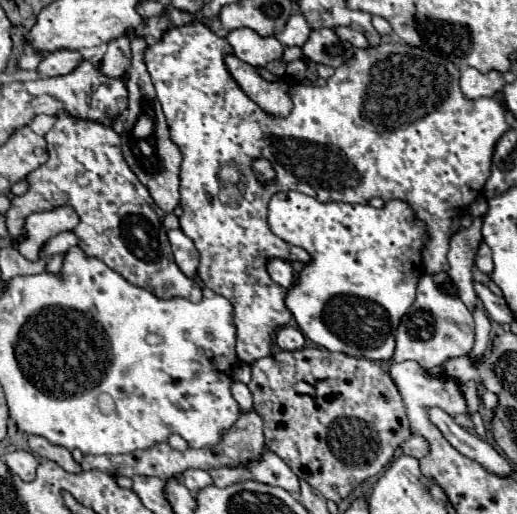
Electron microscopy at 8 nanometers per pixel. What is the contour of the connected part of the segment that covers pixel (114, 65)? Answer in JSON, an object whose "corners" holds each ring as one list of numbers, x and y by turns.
{"corners":[[119,37,109,43,109,49,101,59,101,69,109,77,121,77,127,73,129,59,131,59,129,37]]}

